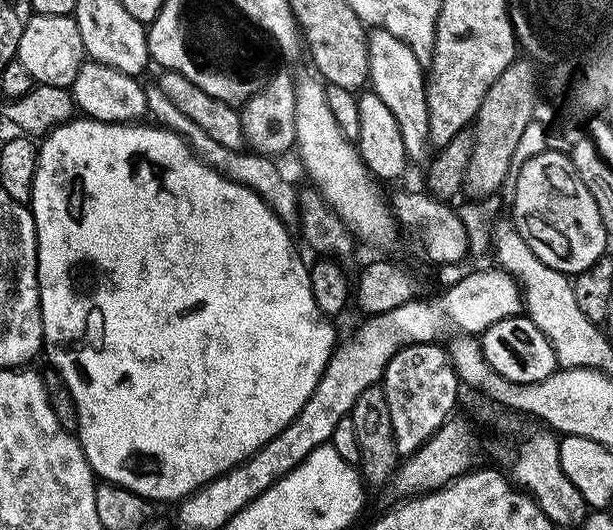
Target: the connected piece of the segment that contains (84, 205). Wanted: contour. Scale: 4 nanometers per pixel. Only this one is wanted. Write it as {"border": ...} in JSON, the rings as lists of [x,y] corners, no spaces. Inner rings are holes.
{"border":[[[87,61],[83,63],[80,73],[77,74],[76,81],[70,88],[70,92],[74,97],[75,106],[81,111],[81,114],[83,111],[84,114],[92,119],[75,118],[73,121],[64,124],[64,126],[57,127],[57,129],[41,140],[38,152],[38,172],[34,182],[34,197],[32,200],[32,210],[36,221],[36,229],[38,230],[38,280],[40,281],[40,301],[42,302],[42,320],[44,321],[44,355],[50,358],[51,365],[58,370],[59,377],[66,382],[66,387],[74,401],[78,415],[76,434],[82,448],[86,450],[86,459],[89,461],[95,476],[107,484],[114,484],[117,487],[124,488],[124,490],[130,490],[154,505],[174,502],[174,504],[177,504],[186,498],[190,498],[195,492],[202,490],[212,480],[216,480],[222,475],[231,473],[235,468],[241,467],[256,452],[270,444],[275,437],[279,436],[299,416],[304,409],[304,405],[308,403],[312,393],[315,392],[320,377],[326,372],[331,357],[337,350],[338,340],[336,341],[336,337],[338,338],[338,331],[329,320],[324,319],[319,307],[315,305],[315,298],[312,296],[310,273],[307,264],[302,264],[301,257],[294,255],[294,243],[290,240],[289,235],[291,232],[285,223],[279,219],[277,213],[262,200],[261,196],[255,193],[252,188],[242,187],[240,184],[234,183],[214,171],[208,164],[202,163],[194,155],[190,144],[176,132],[166,130],[157,125],[129,127],[128,123],[134,123],[149,116],[146,88],[135,76],[120,73],[119,70],[112,69],[110,66]]]}

